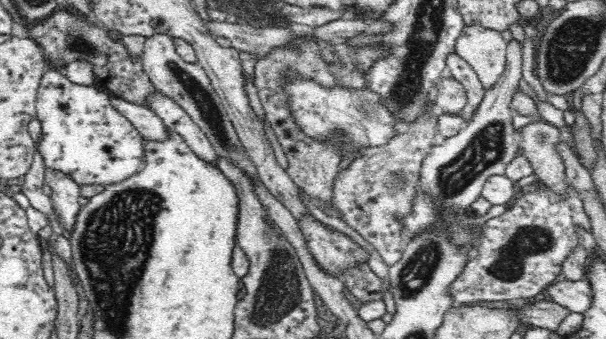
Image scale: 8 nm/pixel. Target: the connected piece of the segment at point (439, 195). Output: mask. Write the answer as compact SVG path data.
M515 39L507 44L507 63L500 79L496 80L493 88L486 90L484 99L473 119L458 134L445 138L444 143L434 145L426 153L420 169L420 185L424 192L433 196L437 204L451 206L459 220L466 227L485 225L493 217L499 217L512 203L517 200L518 190L508 202L493 204L488 212L479 217L472 217L470 204L478 198L490 176L504 175L506 166L518 156L518 136L512 118L511 100L519 91L519 82L522 80L522 49Z

